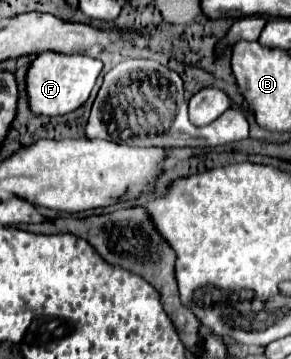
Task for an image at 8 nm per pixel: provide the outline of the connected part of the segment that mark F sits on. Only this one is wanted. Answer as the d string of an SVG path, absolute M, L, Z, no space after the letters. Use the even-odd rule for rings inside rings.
M59 52L37 54L37 58L29 64L25 74L25 92L29 110L37 116L63 116L77 110L89 98L89 92L93 90L99 72L101 62L85 54L79 56Z

